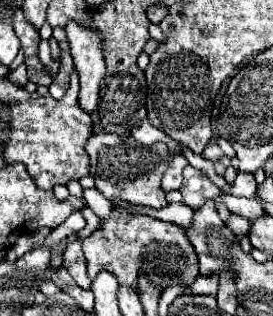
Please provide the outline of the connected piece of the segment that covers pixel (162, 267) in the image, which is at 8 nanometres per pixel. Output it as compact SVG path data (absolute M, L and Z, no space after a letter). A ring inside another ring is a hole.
M112 211L108 221L102 221L102 227L82 241L84 255L88 261L90 279L98 277L100 271L110 271L116 275L120 285L130 285L138 293L138 273L146 273L154 285L170 287L170 285L192 285L198 271L198 255L186 237L186 229L176 223L166 223L166 231L160 221L146 215L126 215ZM158 233L166 233L166 237L158 237Z

